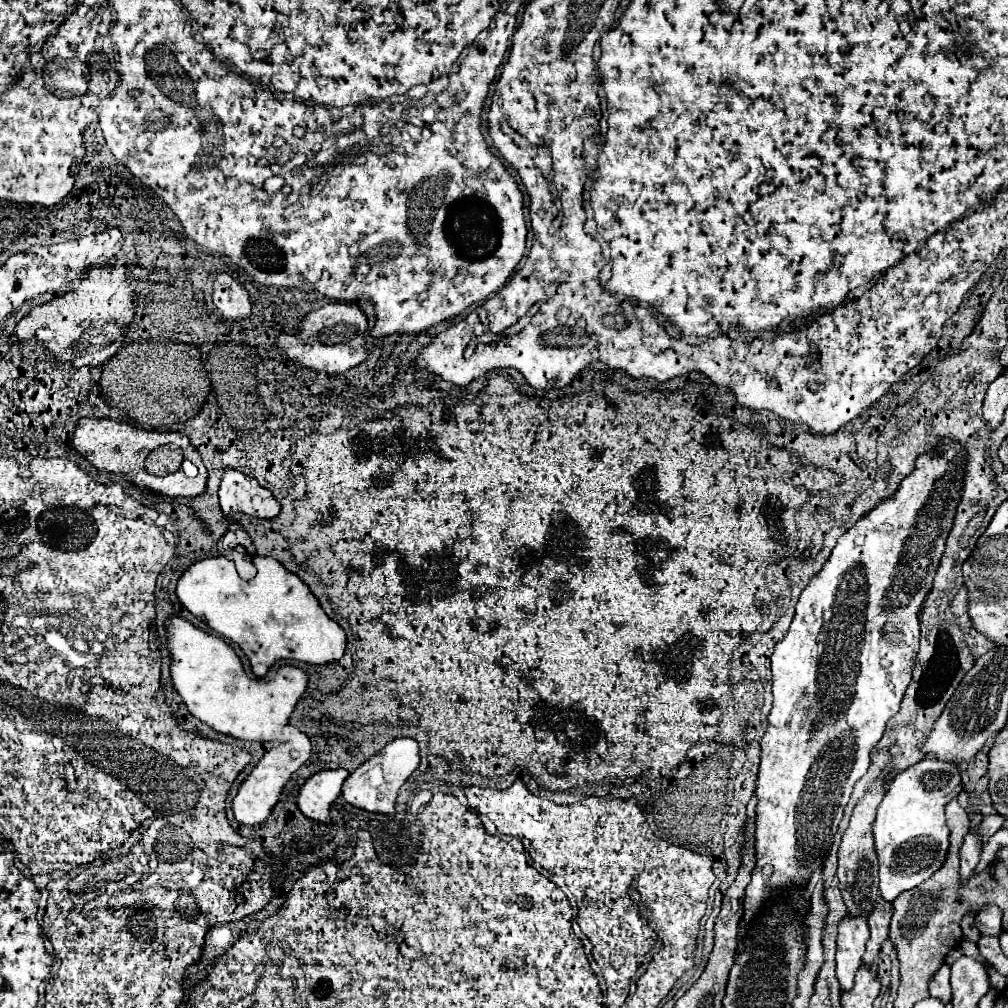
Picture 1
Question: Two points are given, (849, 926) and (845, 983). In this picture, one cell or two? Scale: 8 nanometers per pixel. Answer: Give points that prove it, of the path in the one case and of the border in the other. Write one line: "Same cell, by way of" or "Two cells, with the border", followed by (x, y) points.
Same cell, by way of (852, 963)

